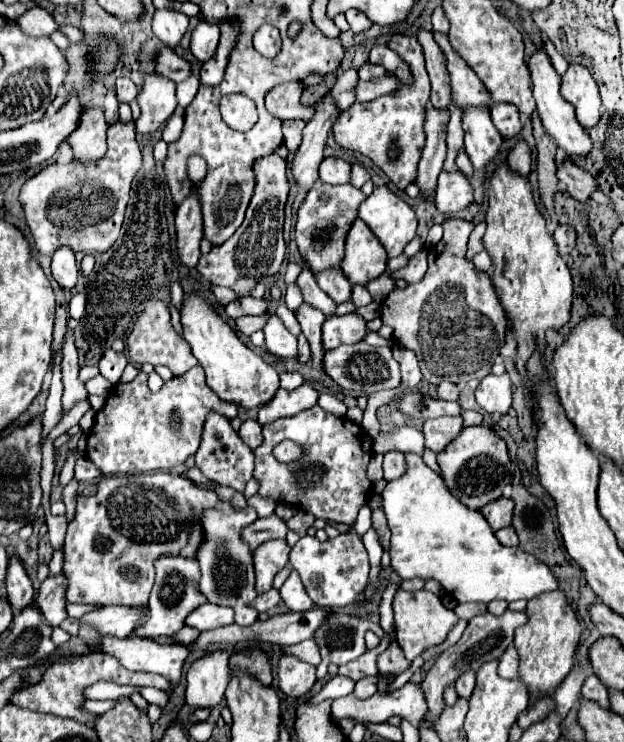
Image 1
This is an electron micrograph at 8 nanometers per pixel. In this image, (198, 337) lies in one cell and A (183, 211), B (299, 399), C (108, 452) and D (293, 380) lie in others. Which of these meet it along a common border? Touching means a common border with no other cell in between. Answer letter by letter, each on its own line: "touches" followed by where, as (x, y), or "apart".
A: apart
B: touches (271, 399)
C: touches (212, 390)
D: touches (279, 378)

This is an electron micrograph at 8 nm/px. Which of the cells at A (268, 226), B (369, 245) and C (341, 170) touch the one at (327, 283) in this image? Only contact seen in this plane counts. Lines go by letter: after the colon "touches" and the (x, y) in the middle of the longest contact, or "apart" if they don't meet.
A: apart
B: touches (345, 275)
C: apart

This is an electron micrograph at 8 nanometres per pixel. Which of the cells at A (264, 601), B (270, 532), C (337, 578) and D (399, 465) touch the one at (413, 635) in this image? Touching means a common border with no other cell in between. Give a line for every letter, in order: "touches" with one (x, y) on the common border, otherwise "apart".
A: apart
B: apart
C: apart
D: apart

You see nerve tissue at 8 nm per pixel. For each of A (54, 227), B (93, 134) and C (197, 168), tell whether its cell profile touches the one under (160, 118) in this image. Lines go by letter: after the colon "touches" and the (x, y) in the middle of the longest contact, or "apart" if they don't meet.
A: touches (134, 128)
B: apart
C: apart

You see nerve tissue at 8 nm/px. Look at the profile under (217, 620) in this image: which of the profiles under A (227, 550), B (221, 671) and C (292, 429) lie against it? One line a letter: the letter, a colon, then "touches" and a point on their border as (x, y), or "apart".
A: touches (225, 605)
B: apart
C: apart

